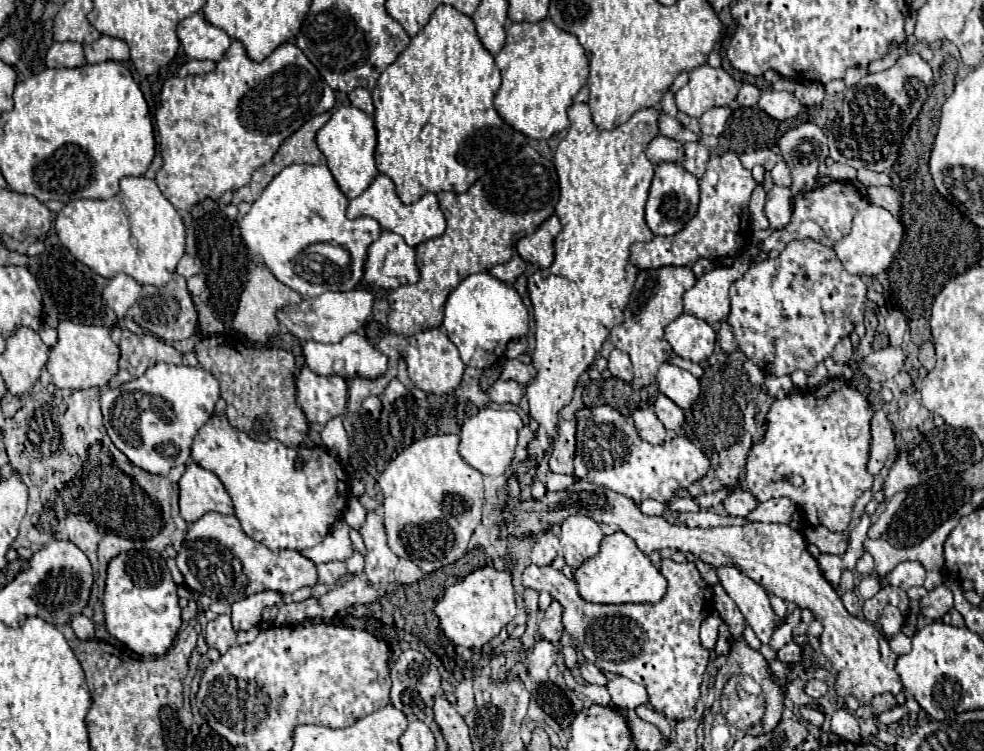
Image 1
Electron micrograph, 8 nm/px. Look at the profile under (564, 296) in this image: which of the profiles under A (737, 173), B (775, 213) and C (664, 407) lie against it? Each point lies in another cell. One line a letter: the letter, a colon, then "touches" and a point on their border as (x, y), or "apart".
A: touches (630, 251)
B: apart
C: apart

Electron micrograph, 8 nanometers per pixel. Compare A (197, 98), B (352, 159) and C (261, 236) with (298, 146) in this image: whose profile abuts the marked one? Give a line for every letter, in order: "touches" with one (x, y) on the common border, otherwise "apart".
A: touches (279, 147)
B: touches (316, 140)
C: touches (284, 168)

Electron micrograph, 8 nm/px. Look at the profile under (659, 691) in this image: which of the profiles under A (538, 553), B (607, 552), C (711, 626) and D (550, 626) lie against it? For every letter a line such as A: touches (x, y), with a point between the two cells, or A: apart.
A: touches (540, 565)
B: touches (624, 603)
C: touches (699, 629)
D: touches (562, 612)

